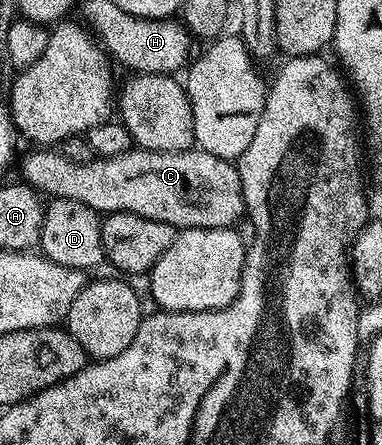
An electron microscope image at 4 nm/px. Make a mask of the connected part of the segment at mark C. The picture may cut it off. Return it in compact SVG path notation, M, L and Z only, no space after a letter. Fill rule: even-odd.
M37 148L34 154L29 154L25 158L25 163L21 166L21 174L20 177L24 179L28 185L32 186L34 190L40 192L42 195L48 196L50 199L55 198L66 198L67 200L79 200L79 204L87 204L92 210L97 211L98 214L104 216L106 214L118 214L119 211L123 212L131 212L135 216L143 216L147 220L159 220L163 224L171 224L172 226L176 226L178 231L182 230L194 230L195 228L233 228L236 227L238 224L237 221L242 221L243 218L243 203L241 201L241 181L239 180L239 172L237 171L236 165L230 159L227 158L220 158L219 156L211 156L211 152L207 152L206 150L200 148L194 148L191 150L180 150L179 152L155 152L154 150L142 150L140 148L134 148L132 150L128 150L127 152L123 152L123 156L111 156L110 158L98 158L94 156L88 163L73 163L71 160L67 159L58 152L56 149L53 148Z

